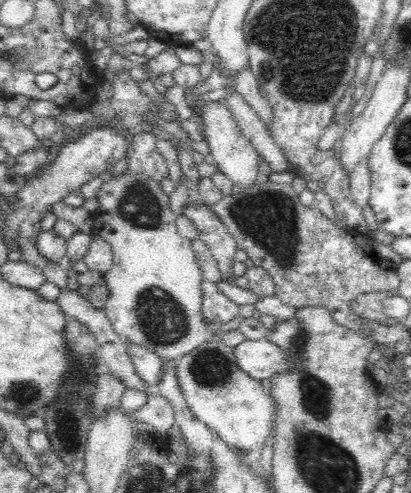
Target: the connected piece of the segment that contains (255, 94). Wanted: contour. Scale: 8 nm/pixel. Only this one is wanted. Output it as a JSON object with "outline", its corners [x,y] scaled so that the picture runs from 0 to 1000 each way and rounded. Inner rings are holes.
{"outline":[[[606,134],[591,138],[591,144],[577,152],[567,172],[574,185],[596,201],[596,207],[616,219],[625,235],[650,254],[657,247],[664,225],[650,201],[637,197],[630,166],[625,166],[623,154]]]}

